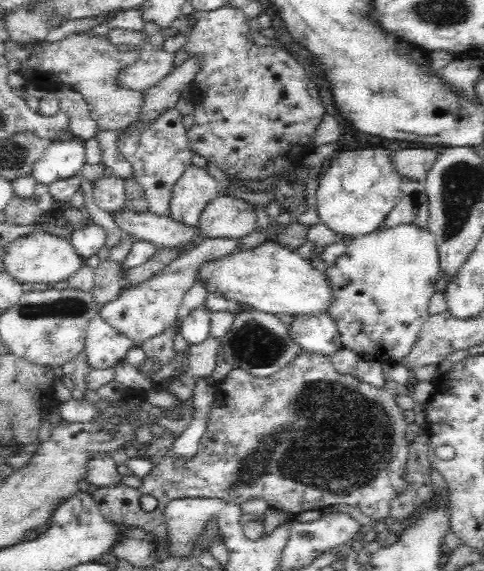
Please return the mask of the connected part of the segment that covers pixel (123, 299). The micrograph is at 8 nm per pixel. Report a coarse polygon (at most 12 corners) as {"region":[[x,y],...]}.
{"region":[[204,238],[101,307],[116,332],[144,339],[175,323],[205,263],[239,240]]}

